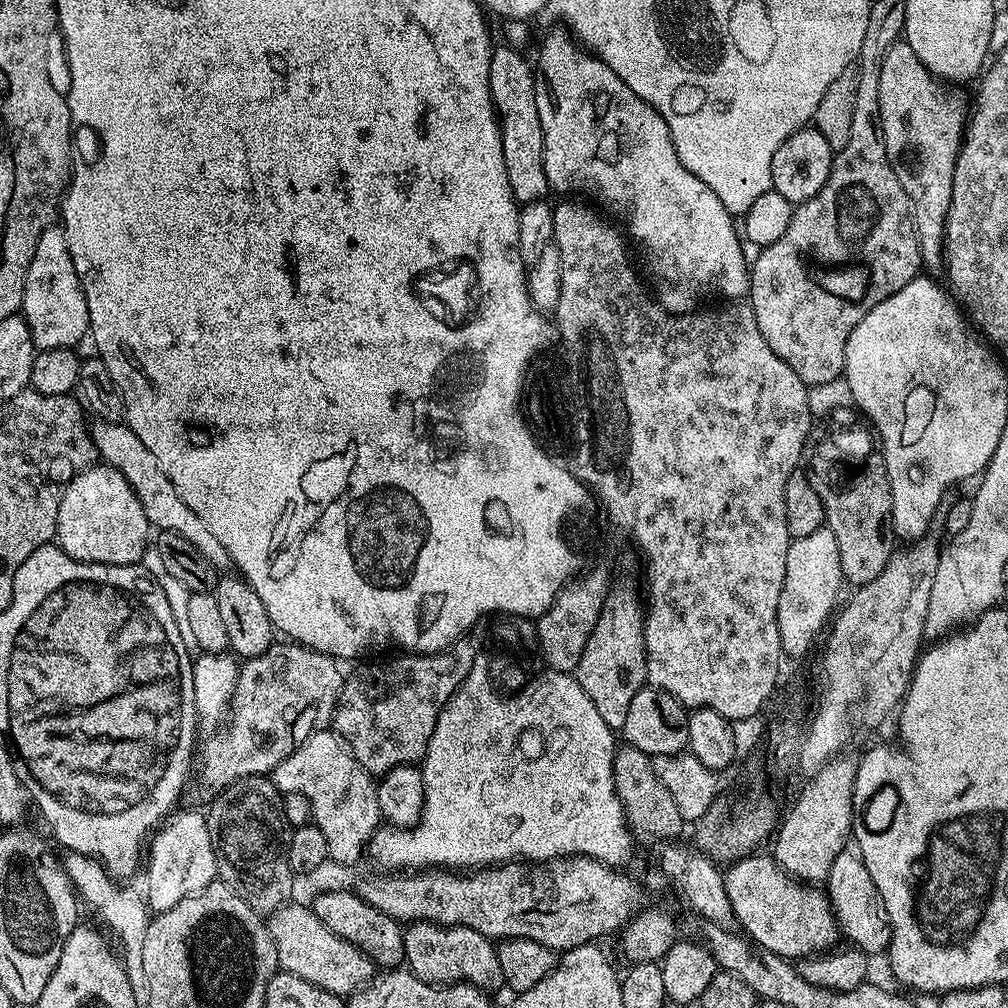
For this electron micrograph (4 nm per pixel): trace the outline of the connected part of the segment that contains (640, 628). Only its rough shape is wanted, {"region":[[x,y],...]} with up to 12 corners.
{"region":[[604,598],[576,661],[602,722],[623,729],[645,687],[645,605]]}

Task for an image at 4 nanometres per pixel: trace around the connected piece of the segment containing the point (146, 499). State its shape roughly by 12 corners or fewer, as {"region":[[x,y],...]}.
{"region":[[96,422],[97,457],[126,478],[153,529],[182,534],[218,570],[226,546],[182,502],[127,423]]}

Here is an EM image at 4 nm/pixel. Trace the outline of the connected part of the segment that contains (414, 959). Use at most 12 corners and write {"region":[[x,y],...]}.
{"region":[[404,928],[407,971],[428,984],[504,984],[496,944],[473,928]]}

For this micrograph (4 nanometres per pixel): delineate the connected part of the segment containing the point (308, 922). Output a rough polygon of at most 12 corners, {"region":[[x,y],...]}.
{"region":[[289,902],[267,917],[283,971],[347,998],[372,960]]}

